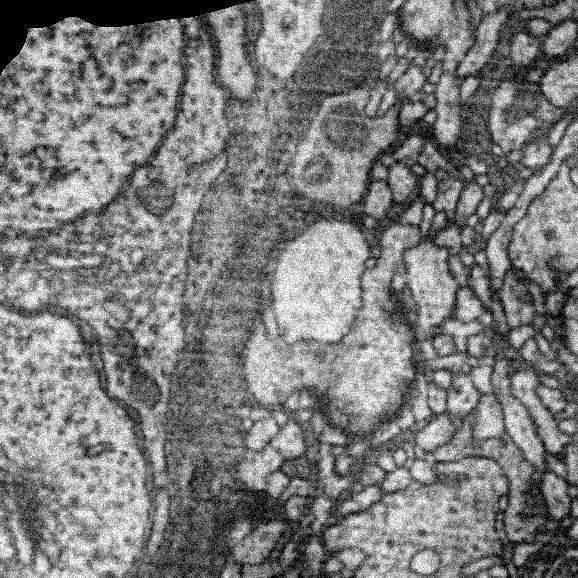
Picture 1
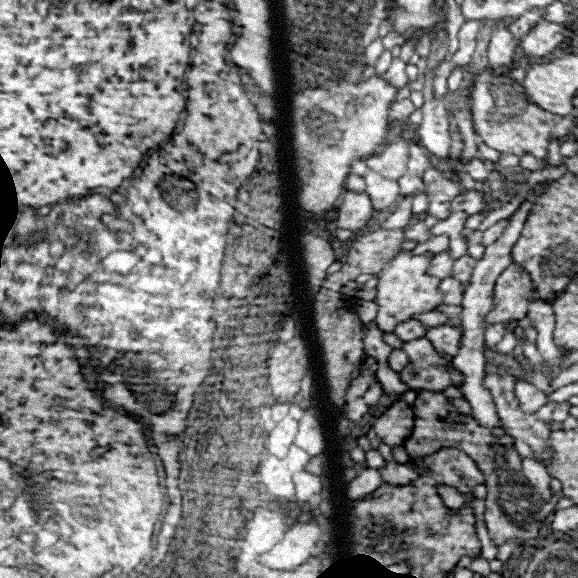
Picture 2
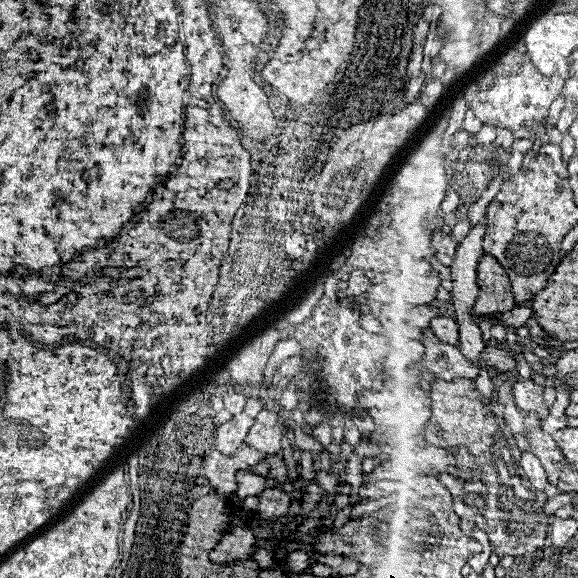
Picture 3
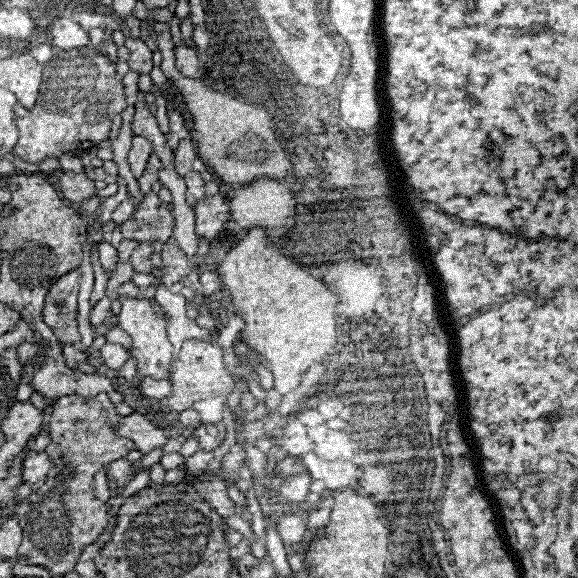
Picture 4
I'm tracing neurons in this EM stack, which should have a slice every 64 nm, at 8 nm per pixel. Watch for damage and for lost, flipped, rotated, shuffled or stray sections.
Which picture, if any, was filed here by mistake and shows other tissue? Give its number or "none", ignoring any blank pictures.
none

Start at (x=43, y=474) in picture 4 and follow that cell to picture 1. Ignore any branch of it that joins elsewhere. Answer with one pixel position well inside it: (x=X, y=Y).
(x=555, y=490)

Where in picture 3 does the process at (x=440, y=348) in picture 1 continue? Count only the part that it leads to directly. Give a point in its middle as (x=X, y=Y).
(x=420, y=317)

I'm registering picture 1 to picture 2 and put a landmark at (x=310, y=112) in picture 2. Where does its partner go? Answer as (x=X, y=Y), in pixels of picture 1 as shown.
(x=335, y=118)

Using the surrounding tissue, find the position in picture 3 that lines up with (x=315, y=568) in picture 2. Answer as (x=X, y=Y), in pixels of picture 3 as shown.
(x=254, y=571)

